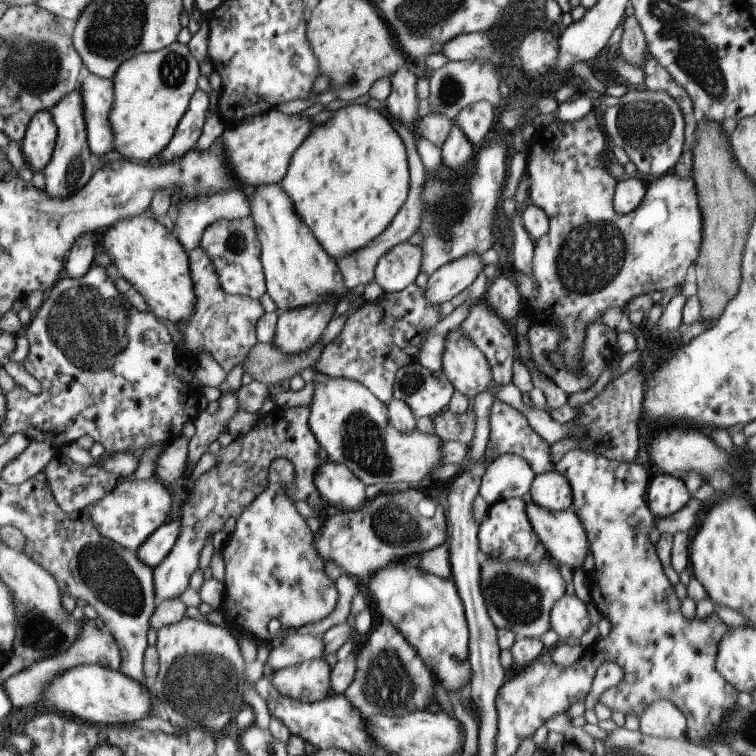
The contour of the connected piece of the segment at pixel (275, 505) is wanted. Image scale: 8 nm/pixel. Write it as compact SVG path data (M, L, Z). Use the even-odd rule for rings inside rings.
M276 458L270 464L268 486L254 498L254 502L240 514L236 528L231 534L228 545L223 550L225 566L225 598L222 602L223 620L226 628L232 631L248 633L254 640L268 642L273 637L268 632L268 622L276 618L281 624L281 633L291 633L301 626L320 622L332 614L338 600L335 582L326 574L325 561L314 548L315 534L306 519L296 510L296 501L292 500L291 487L296 480L292 462L286 458Z

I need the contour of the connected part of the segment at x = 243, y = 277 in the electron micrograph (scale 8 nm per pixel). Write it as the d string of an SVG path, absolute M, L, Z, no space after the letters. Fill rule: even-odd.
M252 216L234 220L216 220L204 230L199 242L199 246L202 246L202 250L208 254L208 258L212 260L218 272L222 290L226 294L236 294L251 299L258 299L267 292L267 282L260 258L260 245Z

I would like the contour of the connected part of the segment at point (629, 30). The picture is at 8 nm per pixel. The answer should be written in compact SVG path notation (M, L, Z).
M629 11L624 15L624 24L622 24L623 33L621 34L621 48L619 55L632 66L638 66L644 70L644 56L646 56L647 44L644 33L636 18Z

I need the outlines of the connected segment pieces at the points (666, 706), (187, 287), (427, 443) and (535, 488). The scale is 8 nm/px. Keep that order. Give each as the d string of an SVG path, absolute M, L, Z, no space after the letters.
M656 700L650 704L639 721L639 731L644 736L670 740L685 738L685 714L670 700Z
M145 215L124 218L101 231L98 241L100 251L108 254L120 276L130 282L157 318L164 318L177 325L190 320L196 304L194 280L190 274L188 252L180 240L154 217Z
M316 373L315 378L313 380L314 383L314 396L312 396L312 402L310 402L310 414L308 418L308 426L312 431L312 434L316 437L316 440L320 443L320 446L324 448L326 454L328 455L328 459L330 461L334 461L338 464L345 464L348 468L360 479L360 482L367 487L370 484L374 484L374 486L379 486L384 492L386 491L402 491L404 488L410 489L412 484L425 483L425 487L431 483L432 474L437 467L444 465L442 462L442 452L440 452L440 444L444 442L438 434L424 434L418 426L408 434L408 432L404 432L402 434L401 431L396 430L389 423L389 416L387 415L387 403L382 402L377 396L372 394L371 390L368 390L364 384L360 384L360 382L356 382L356 380L352 380L350 378L342 378L342 376L338 378L332 378L332 376L328 376L328 374Z
M544 472L536 475L527 496L550 512L558 512L573 508L574 498L570 482L558 472Z

